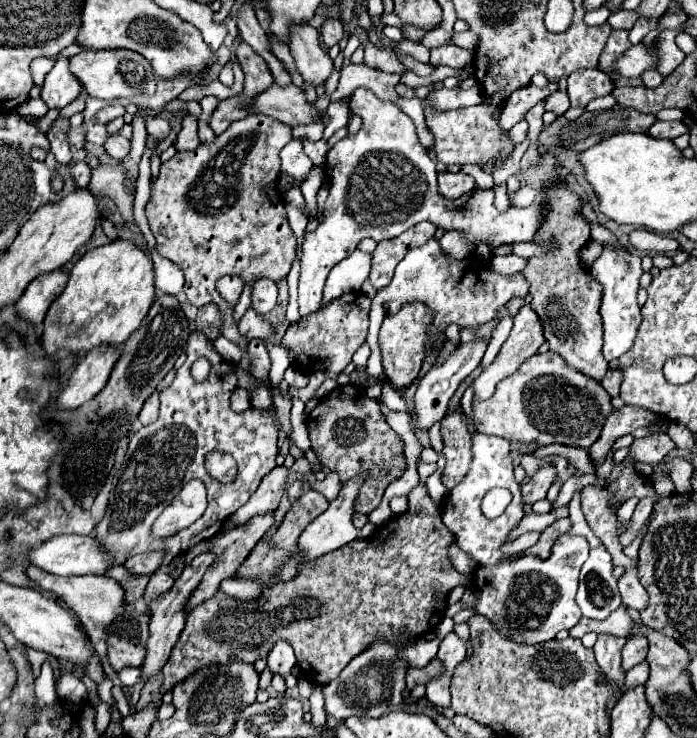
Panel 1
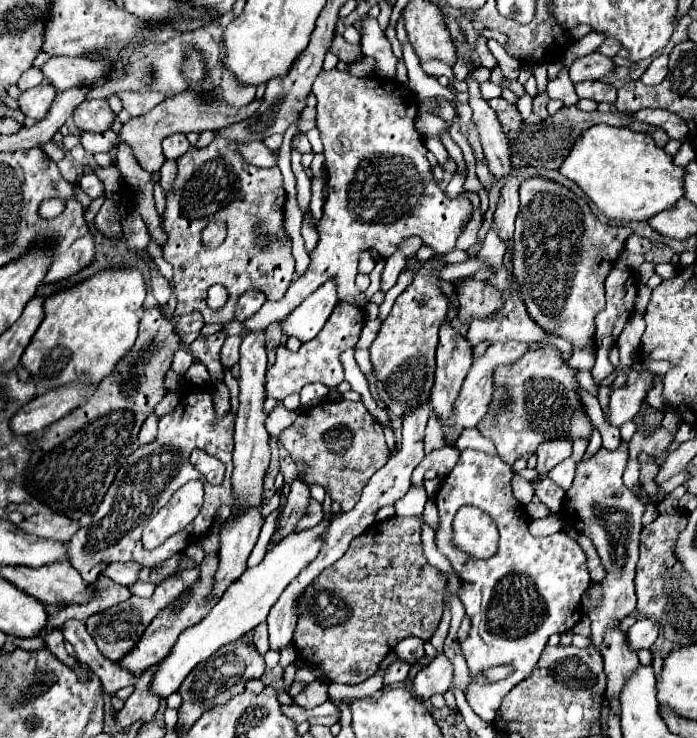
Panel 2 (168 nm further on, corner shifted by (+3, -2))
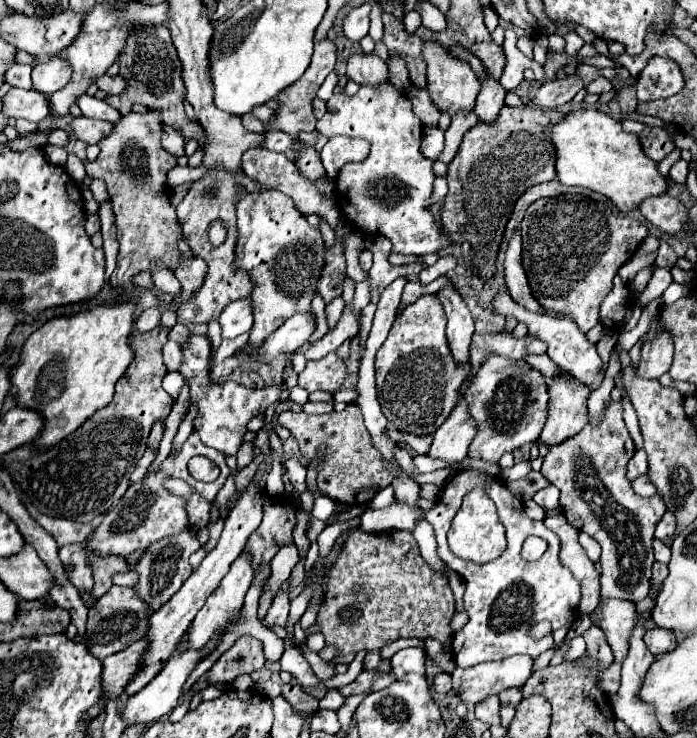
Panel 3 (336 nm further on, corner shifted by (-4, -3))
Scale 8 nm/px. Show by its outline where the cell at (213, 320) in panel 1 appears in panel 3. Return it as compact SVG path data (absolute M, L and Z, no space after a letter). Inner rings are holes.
M177 323L177 325L169 331L169 339L171 339L171 341L177 341L179 345L183 345L189 335L191 335L191 333L189 333L189 329L187 329L183 323Z

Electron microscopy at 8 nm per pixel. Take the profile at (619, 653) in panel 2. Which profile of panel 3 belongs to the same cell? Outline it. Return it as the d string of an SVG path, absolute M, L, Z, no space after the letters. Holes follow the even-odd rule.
M599 599L599 605L589 617L605 631L615 661L621 663L627 657L629 651L627 639L637 619L635 603L627 599Z

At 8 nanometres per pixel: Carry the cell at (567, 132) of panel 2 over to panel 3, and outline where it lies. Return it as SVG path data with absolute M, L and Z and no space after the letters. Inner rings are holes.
M503 107L495 119L495 123L477 123L471 127L461 141L461 147L453 161L447 167L447 183L449 183L449 193L441 205L441 229L445 235L451 239L453 245L461 245L463 241L469 241L471 247L475 249L475 267L477 267L477 277L481 281L489 281L497 269L495 269L495 259L499 245L503 241L505 225L513 213L515 201L533 185L553 181L555 179L555 149L551 147L551 141L547 139L545 127L551 123L557 123L563 119L563 113L553 111L553 109L539 109L539 107Z

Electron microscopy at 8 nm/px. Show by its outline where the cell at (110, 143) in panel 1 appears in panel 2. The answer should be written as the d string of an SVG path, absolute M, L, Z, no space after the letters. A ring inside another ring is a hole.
M106 130L100 134L96 134L96 132L82 132L80 134L80 144L92 154L110 152L110 150L114 150L116 142L118 142L118 134L112 130Z

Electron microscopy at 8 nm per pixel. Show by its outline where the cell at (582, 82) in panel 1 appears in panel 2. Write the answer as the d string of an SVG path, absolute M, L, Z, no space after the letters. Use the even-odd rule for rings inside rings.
M586 80L586 82L578 82L574 86L578 98L590 98L594 102L610 102L614 104L616 100L616 88L612 84L606 82L594 82L594 80Z

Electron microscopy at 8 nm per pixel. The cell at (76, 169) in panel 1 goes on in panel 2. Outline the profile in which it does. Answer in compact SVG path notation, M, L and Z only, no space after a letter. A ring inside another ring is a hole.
M82 174L82 178L80 178L80 188L82 188L82 192L86 192L92 200L98 198L98 196L104 192L104 186L102 186L102 182L98 180L96 174Z

